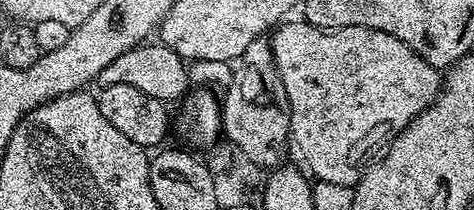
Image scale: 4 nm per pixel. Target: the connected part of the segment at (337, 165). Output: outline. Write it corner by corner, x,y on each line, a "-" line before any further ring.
305,21
290,22
283,22
272,35
276,69
280,73
280,81
284,81
284,93
288,97
288,105
290,106
290,139
298,146
298,151
302,154
303,161
306,162
307,168
305,167
305,170
317,182
353,188
364,170
364,164
367,162
366,154
373,147
379,146
378,148
381,148
387,141
399,135
437,97
442,89
443,72
437,67
428,65
428,61
424,61
424,57
420,57
412,49
408,49
408,45
404,45
404,41
396,41
396,37
392,37
380,29
368,29
367,27
331,27
327,29

